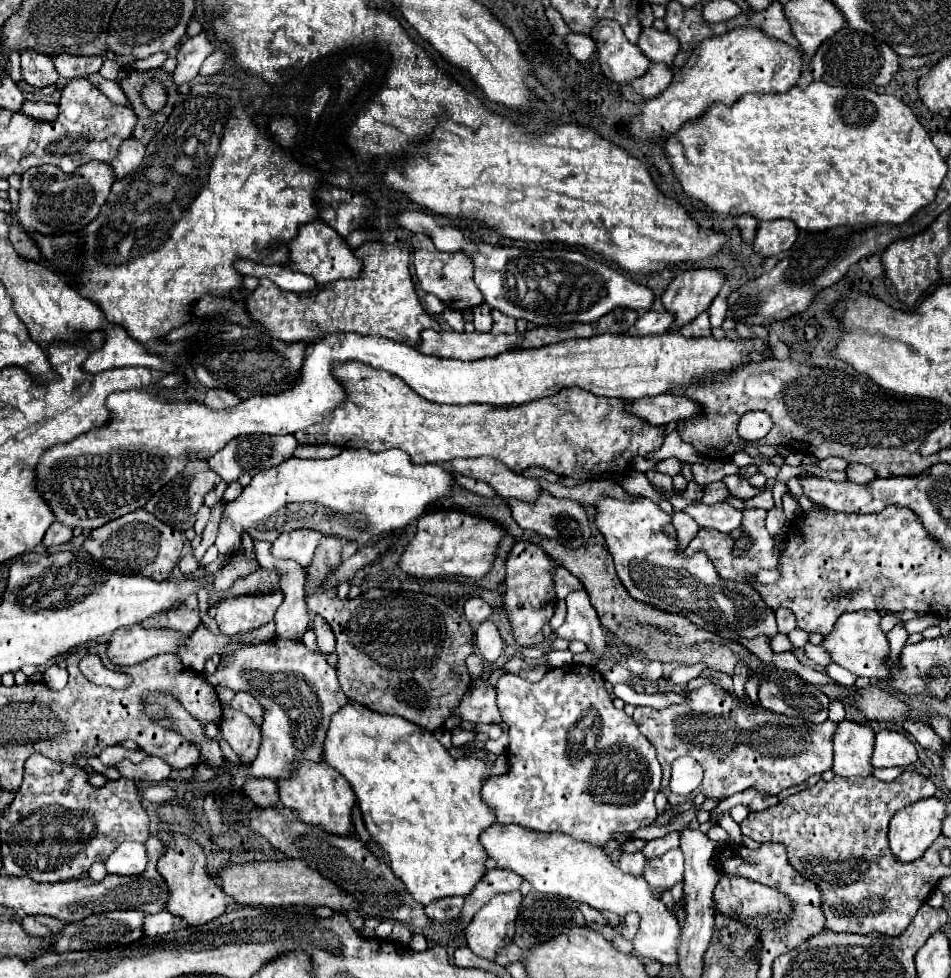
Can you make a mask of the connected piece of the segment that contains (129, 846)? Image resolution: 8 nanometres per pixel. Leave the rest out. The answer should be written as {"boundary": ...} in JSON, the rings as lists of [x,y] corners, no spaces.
{"boundary":[[[124,842],[112,852],[112,856],[108,856],[106,870],[108,870],[108,874],[136,876],[136,874],[144,872],[146,862],[148,862],[148,856],[146,856],[146,846],[144,844]]]}

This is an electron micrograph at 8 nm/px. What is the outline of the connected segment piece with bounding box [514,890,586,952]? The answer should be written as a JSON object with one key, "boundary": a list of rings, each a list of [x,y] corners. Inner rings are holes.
{"boundary":[[[536,890],[534,892],[534,900],[524,900],[520,906],[520,916],[518,916],[518,928],[516,928],[516,936],[514,942],[524,950],[530,952],[532,948],[560,936],[560,934],[568,934],[572,928],[576,926],[584,926],[584,916],[578,910],[576,902],[568,900],[568,898],[560,898],[560,896],[544,896]]]}

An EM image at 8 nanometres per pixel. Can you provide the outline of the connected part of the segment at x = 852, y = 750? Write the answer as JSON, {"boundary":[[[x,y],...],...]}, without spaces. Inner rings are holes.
{"boundary":[[[844,720],[838,724],[838,730],[834,734],[834,774],[838,776],[858,776],[866,778],[872,774],[872,748],[874,748],[874,730],[864,724],[856,724],[850,720]]]}

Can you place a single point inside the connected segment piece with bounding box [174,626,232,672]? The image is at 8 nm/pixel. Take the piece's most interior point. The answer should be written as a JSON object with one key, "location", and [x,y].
{"location":[202,645]}

